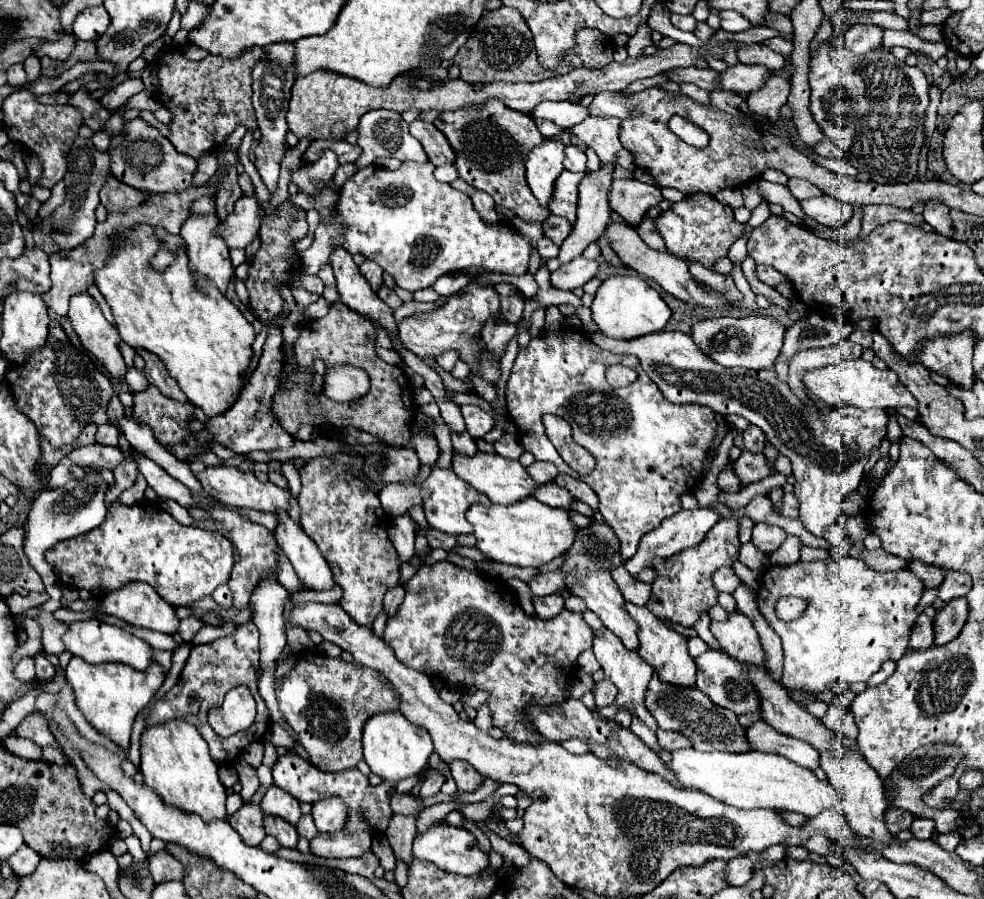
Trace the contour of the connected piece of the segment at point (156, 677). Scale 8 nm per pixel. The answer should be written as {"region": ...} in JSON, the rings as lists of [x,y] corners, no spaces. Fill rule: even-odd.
{"region":[[[73,657],[65,669],[65,675],[67,675],[69,683],[73,685],[77,707],[81,709],[85,719],[101,735],[109,737],[121,749],[129,749],[131,725],[133,725],[137,713],[149,705],[149,701],[155,697],[155,693],[159,691],[159,687],[165,681],[165,669],[163,669],[163,665],[159,665],[155,661],[145,671],[137,671],[125,663],[89,665],[89,663],[81,661],[79,657]]]}

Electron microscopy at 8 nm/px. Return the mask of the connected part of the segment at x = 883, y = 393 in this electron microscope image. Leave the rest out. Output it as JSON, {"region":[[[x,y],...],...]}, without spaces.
{"region":[[[865,359],[835,363],[835,365],[827,365],[827,367],[821,367],[821,369],[807,371],[803,375],[803,383],[805,383],[807,389],[811,389],[811,393],[819,401],[823,401],[827,405],[833,405],[833,407],[841,405],[841,403],[849,403],[849,405],[855,405],[855,407],[861,407],[861,409],[917,407],[915,397],[897,379],[895,371],[891,371],[891,369],[881,371],[881,369],[873,367],[869,361],[865,361]]]}

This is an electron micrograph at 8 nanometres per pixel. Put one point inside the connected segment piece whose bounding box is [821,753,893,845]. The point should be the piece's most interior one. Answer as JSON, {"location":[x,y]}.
{"location":[864,803]}

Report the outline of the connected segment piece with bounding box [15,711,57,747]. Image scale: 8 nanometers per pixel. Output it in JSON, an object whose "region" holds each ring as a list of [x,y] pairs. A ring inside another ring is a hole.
{"region":[[[31,711],[19,725],[17,725],[17,735],[21,737],[27,737],[31,739],[33,743],[39,743],[41,747],[43,745],[49,745],[49,743],[57,743],[55,737],[51,735],[49,727],[47,727],[47,721],[43,717],[41,711]]]}

